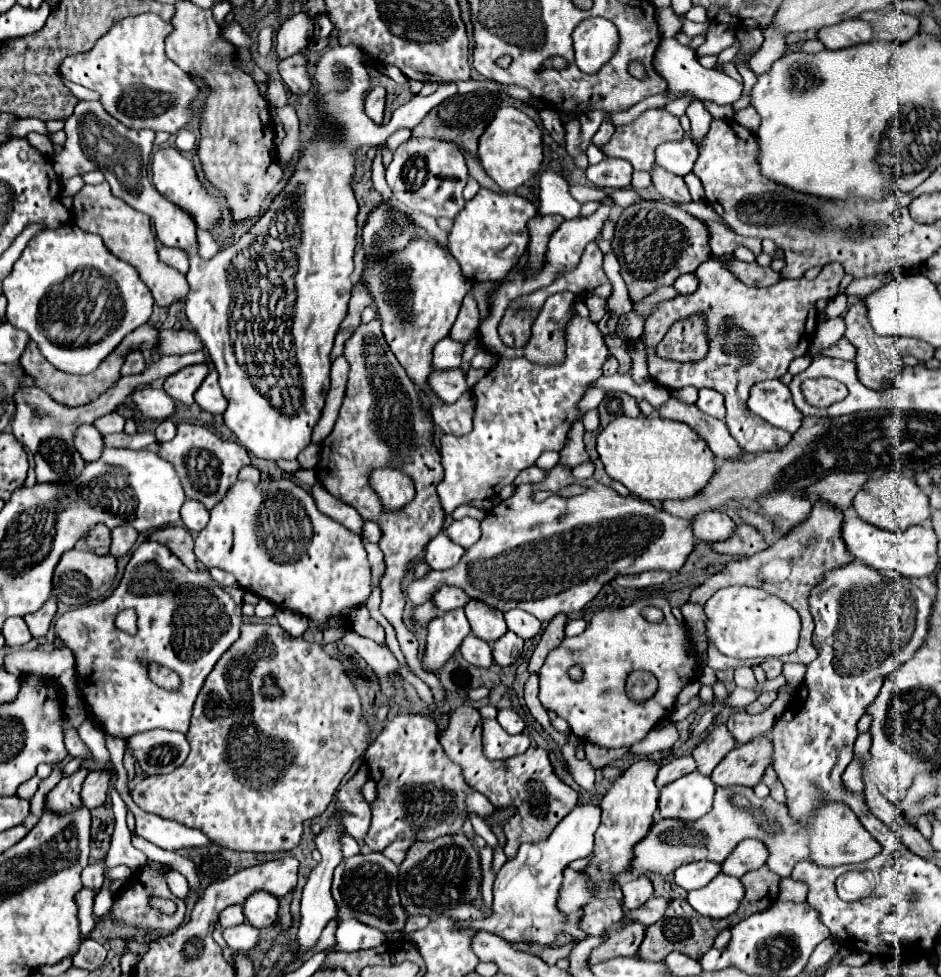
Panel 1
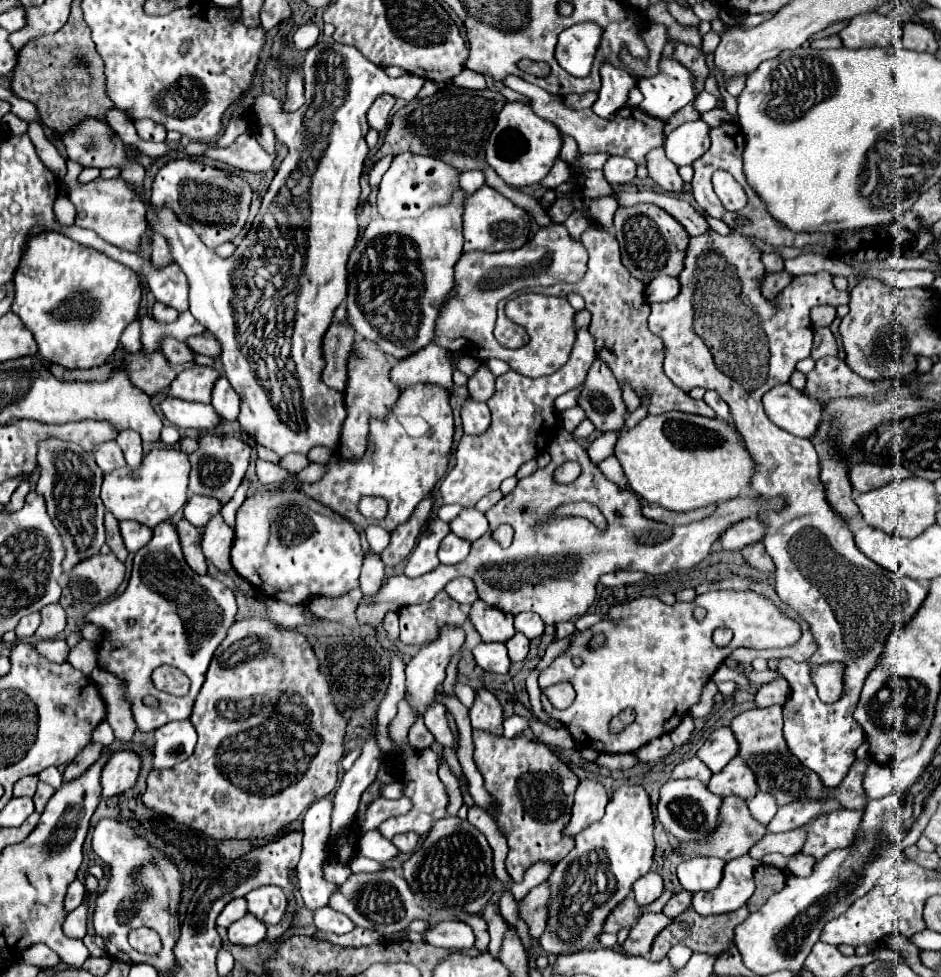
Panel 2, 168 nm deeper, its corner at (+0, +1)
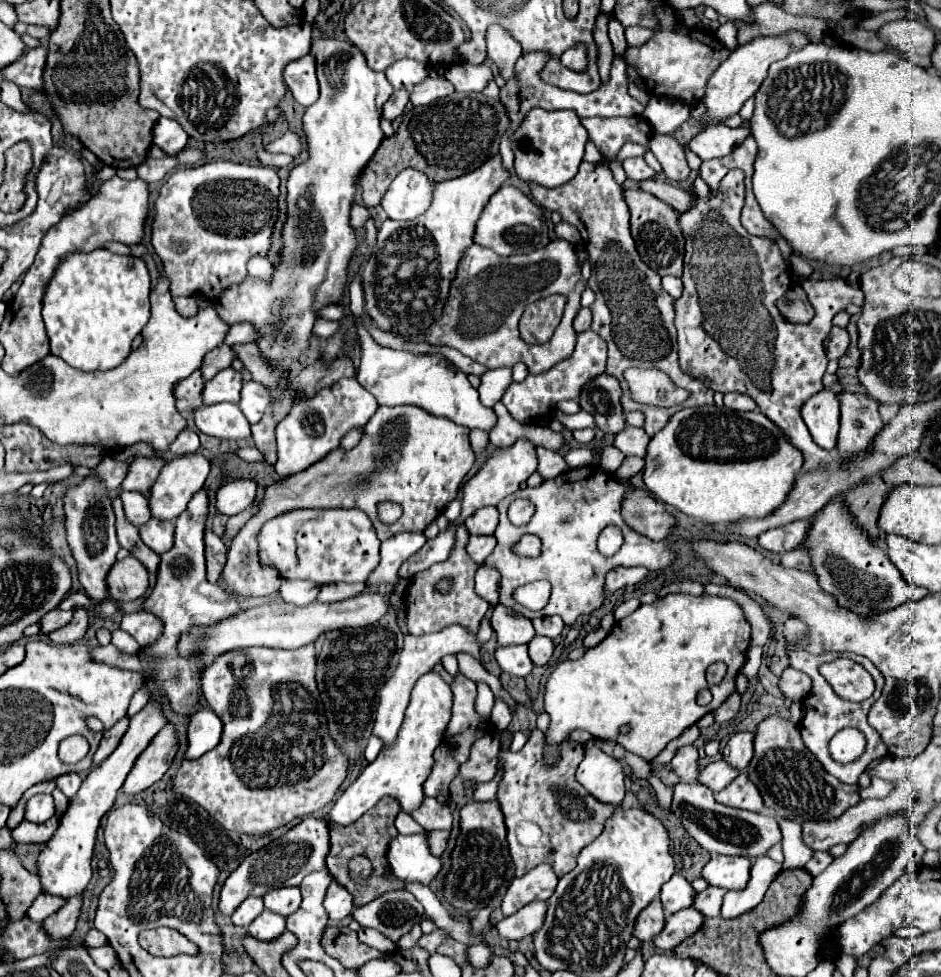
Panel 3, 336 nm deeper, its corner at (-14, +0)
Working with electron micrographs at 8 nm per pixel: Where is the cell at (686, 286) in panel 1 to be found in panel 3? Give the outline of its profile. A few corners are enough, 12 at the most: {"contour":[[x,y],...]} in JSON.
{"contour":[[664,276],[662,288],[676,300],[682,296],[682,280]]}

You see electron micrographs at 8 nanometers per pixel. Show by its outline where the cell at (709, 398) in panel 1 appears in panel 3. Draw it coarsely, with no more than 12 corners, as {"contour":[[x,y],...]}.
{"contour":[[738,392],[724,394],[730,410],[756,410],[756,402]]}

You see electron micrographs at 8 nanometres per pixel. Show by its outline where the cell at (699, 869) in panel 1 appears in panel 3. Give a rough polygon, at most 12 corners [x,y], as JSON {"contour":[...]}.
{"contour":[[712,856],[702,868],[710,886],[742,890],[750,878],[744,856]]}

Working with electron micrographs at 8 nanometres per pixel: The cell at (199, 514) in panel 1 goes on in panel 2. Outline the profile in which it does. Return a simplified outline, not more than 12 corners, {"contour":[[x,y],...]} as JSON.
{"contour":[[192,495],[184,517],[202,529],[216,513],[216,497]]}

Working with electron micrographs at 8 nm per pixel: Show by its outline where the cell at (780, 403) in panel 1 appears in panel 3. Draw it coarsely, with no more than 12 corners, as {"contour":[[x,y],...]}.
{"contour":[[824,388],[802,404],[814,442],[832,452],[840,426],[838,394]]}

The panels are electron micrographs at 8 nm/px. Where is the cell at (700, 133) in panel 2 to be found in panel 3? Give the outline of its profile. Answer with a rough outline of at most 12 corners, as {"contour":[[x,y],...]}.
{"contour":[[720,124],[698,132],[688,148],[702,160],[728,156],[748,128]]}

